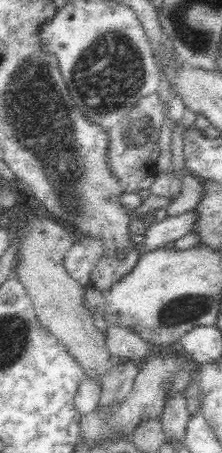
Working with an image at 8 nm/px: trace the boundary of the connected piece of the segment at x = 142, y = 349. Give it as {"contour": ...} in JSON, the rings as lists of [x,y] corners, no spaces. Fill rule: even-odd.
{"contour":[[[108,325],[105,341],[112,356],[135,361],[137,364],[141,364],[152,351],[152,347],[128,327]]]}

